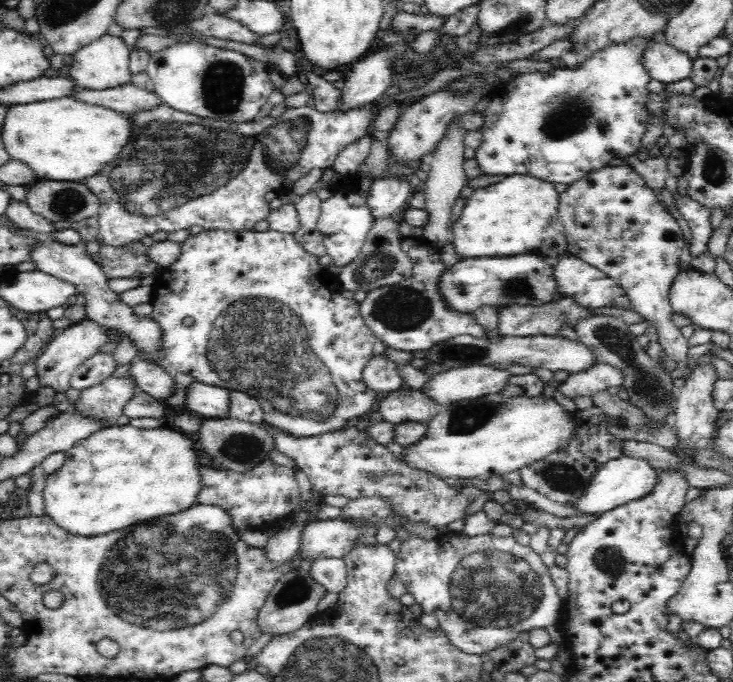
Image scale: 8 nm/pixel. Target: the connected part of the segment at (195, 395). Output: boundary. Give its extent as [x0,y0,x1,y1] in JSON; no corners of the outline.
[184,381,229,419]

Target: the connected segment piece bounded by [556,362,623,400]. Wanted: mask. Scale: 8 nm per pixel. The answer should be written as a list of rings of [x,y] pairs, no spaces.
[[[598,362],[586,371],[580,371],[569,375],[566,380],[556,386],[556,390],[566,398],[578,398],[578,396],[592,396],[602,390],[613,391],[622,386],[623,376],[610,364]]]

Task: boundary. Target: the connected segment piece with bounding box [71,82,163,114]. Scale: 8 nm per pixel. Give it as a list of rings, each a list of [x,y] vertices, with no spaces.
[[[130,82],[117,88],[91,90],[76,88],[71,94],[74,100],[87,101],[88,104],[102,105],[116,112],[132,113],[149,111],[159,106],[160,98],[155,92],[148,92]]]

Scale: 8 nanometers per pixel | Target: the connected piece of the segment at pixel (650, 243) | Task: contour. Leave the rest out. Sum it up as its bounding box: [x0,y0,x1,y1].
[557,165,692,380]

